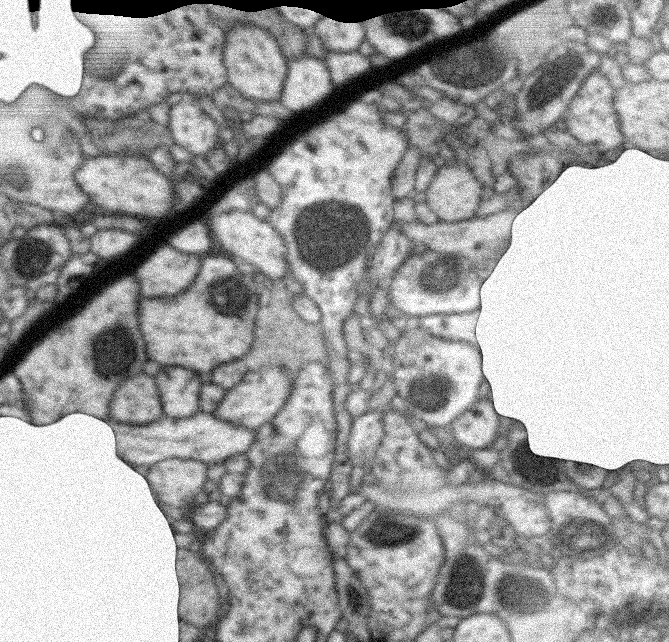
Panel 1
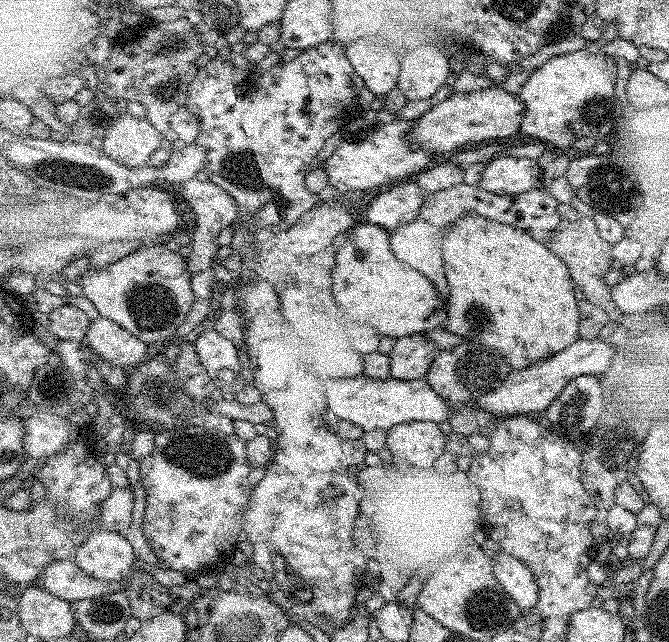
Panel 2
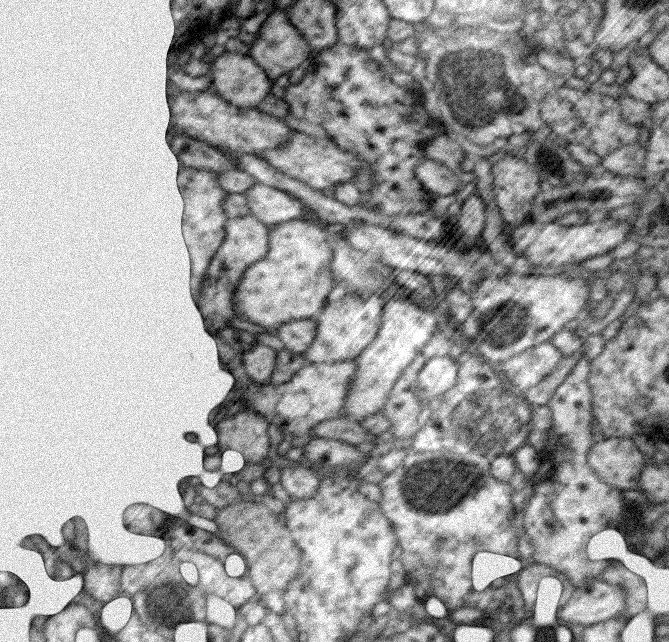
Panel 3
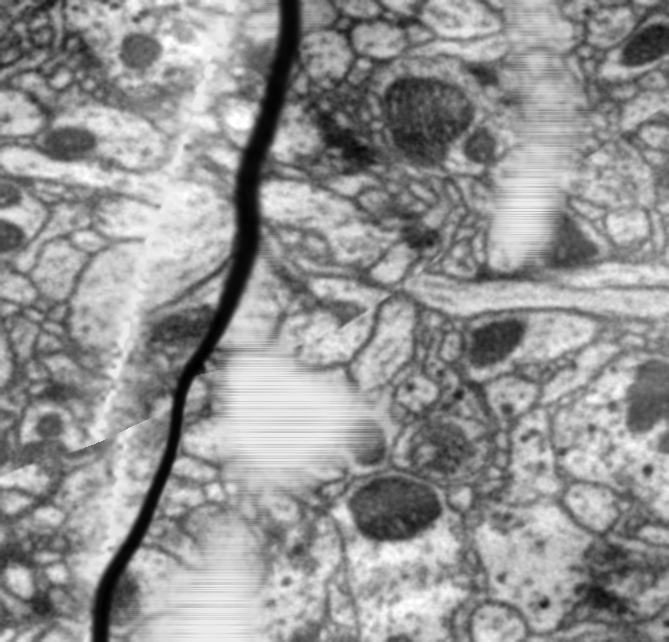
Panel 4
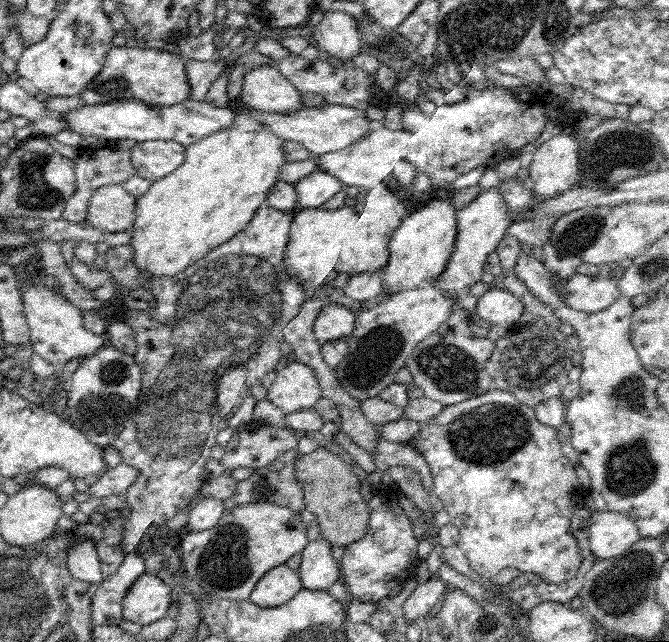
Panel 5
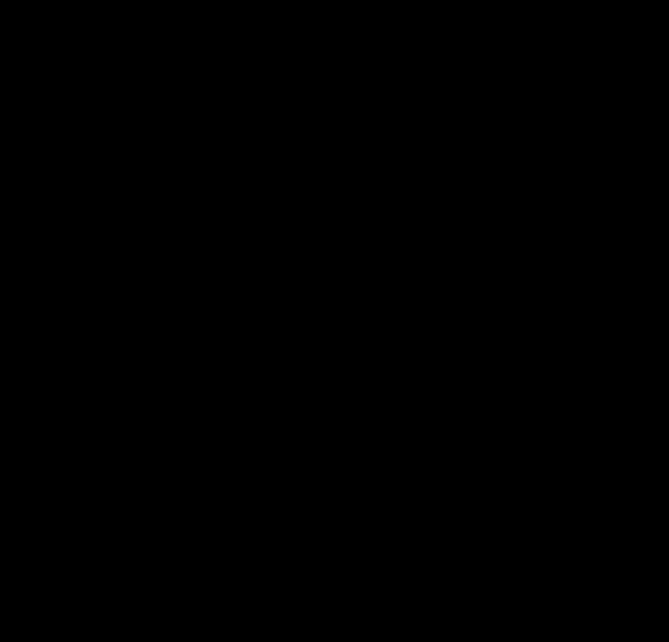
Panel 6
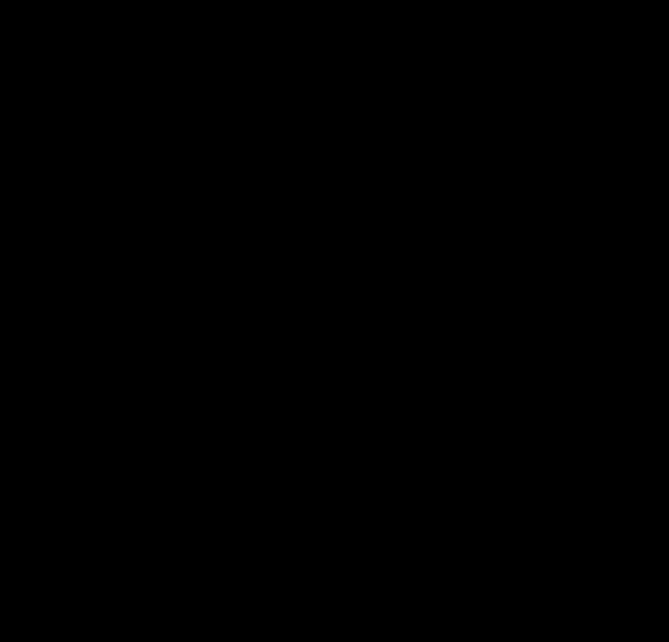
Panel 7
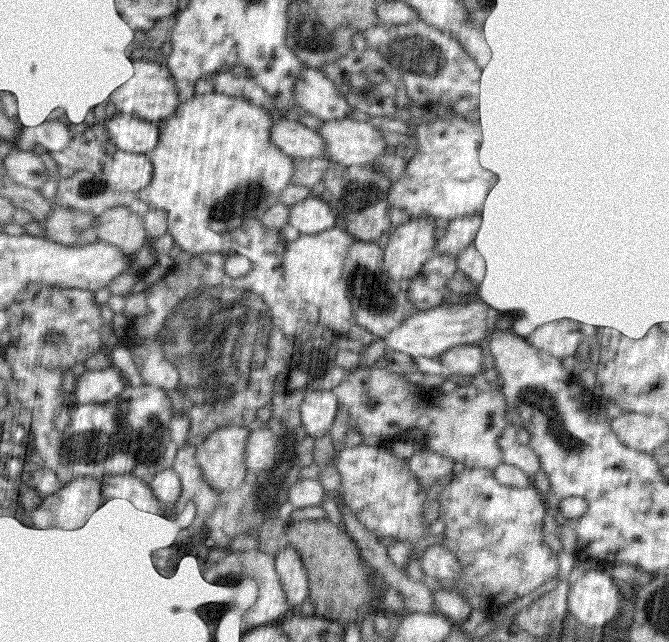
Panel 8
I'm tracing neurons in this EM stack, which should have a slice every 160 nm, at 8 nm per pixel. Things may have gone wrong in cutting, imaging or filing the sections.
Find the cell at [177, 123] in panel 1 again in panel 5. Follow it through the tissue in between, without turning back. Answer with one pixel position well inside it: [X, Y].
[264, 89]

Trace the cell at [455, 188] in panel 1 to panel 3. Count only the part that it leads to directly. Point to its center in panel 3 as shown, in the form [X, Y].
[516, 184]

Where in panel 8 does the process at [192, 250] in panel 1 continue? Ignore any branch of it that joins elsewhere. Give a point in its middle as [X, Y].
[312, 216]

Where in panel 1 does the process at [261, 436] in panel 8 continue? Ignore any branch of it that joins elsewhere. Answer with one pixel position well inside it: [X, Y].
[178, 482]

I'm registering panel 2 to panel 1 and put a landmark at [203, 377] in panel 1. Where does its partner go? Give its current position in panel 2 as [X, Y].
[398, 338]

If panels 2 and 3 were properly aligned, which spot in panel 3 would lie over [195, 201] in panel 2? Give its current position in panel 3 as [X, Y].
[446, 228]

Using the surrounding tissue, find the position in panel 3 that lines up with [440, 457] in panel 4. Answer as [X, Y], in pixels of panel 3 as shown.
[481, 430]

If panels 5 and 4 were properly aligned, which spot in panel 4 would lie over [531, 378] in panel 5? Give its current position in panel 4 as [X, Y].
[449, 464]

